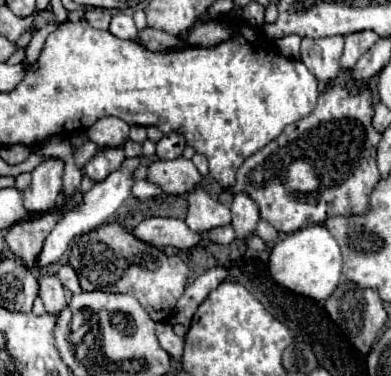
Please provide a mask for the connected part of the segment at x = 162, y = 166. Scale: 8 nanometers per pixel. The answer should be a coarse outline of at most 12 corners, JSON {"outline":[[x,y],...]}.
{"outline":[[154,161],[148,181],[184,195],[204,177],[192,161]]}

